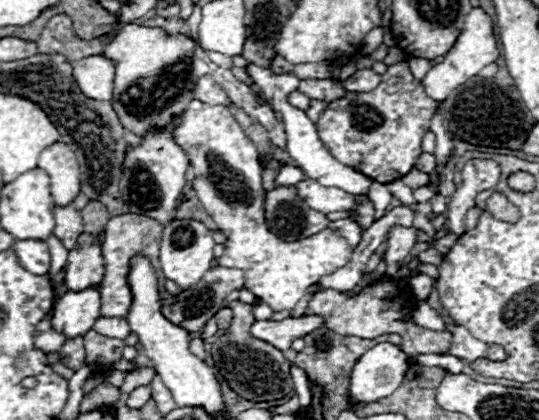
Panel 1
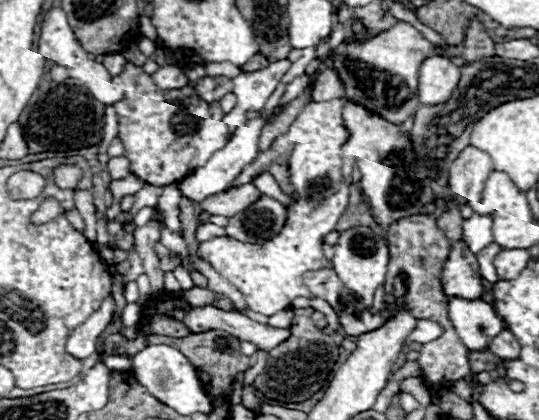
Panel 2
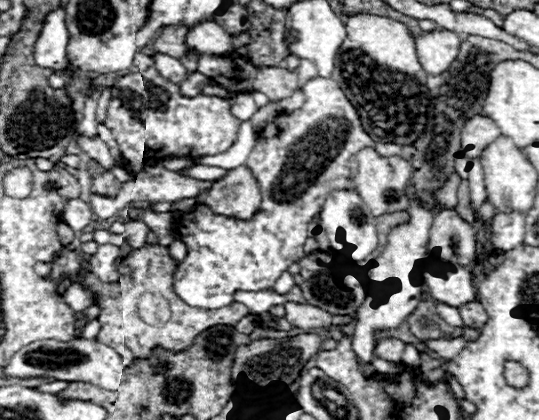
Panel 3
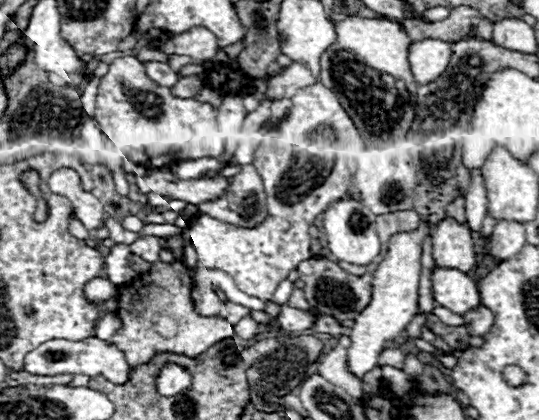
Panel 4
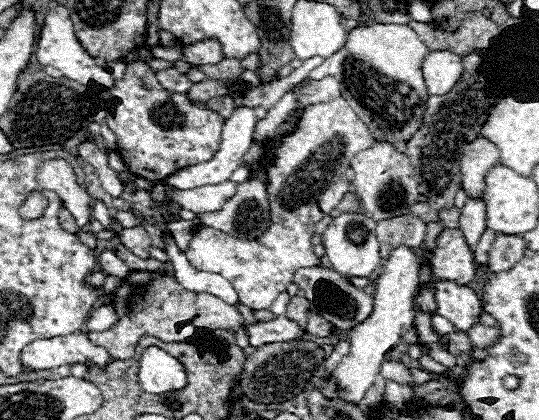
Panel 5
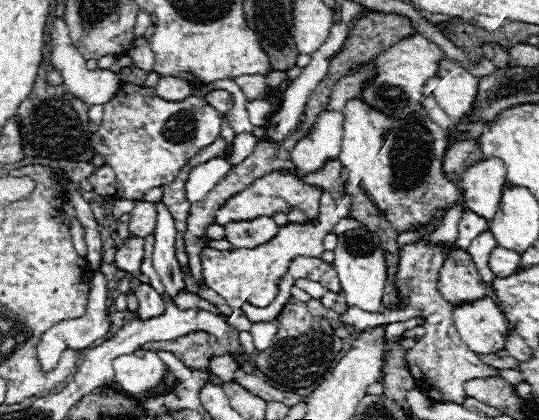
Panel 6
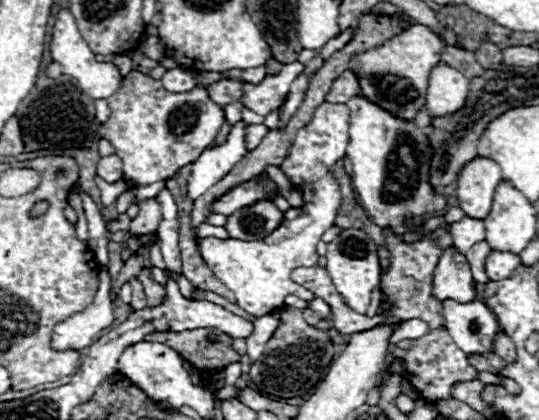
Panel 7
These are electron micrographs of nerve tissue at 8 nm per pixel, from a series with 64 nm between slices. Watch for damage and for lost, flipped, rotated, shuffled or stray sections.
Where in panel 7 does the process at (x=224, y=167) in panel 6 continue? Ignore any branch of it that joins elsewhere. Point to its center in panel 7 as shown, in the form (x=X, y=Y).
(x=213, y=165)

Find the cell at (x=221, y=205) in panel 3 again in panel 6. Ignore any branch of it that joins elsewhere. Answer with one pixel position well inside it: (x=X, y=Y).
(x=254, y=234)

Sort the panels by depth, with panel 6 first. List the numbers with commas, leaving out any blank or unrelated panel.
6, 7, 2, 1, 5, 4, 3

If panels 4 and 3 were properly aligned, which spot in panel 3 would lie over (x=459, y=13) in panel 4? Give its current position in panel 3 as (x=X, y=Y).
(x=470, y=9)

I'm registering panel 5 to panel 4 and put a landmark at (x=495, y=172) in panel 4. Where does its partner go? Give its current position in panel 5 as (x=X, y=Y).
(x=494, y=179)

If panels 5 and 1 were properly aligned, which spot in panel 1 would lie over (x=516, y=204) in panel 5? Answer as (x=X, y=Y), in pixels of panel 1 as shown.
(x=22, y=204)

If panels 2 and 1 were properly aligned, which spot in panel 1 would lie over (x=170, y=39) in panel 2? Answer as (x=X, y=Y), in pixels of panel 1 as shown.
(x=360, y=42)

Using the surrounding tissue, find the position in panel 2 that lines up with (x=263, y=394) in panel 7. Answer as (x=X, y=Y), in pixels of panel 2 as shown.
(x=271, y=397)

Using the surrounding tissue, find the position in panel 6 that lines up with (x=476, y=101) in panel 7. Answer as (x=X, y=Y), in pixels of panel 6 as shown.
(x=482, y=93)

